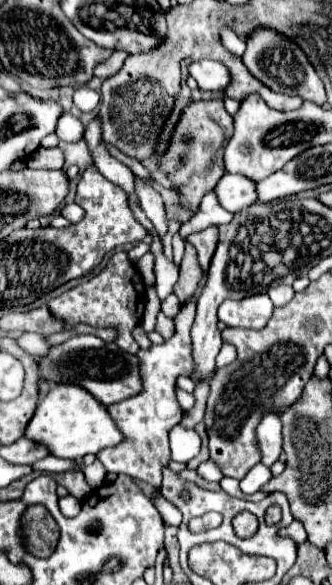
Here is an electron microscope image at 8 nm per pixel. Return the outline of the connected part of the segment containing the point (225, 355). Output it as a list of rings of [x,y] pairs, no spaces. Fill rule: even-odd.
[[[224,342],[224,344],[222,344],[222,348],[220,348],[220,354],[218,354],[218,358],[216,358],[216,366],[218,366],[218,368],[222,368],[222,366],[230,364],[234,358],[236,358],[236,348],[234,348],[232,344]]]

